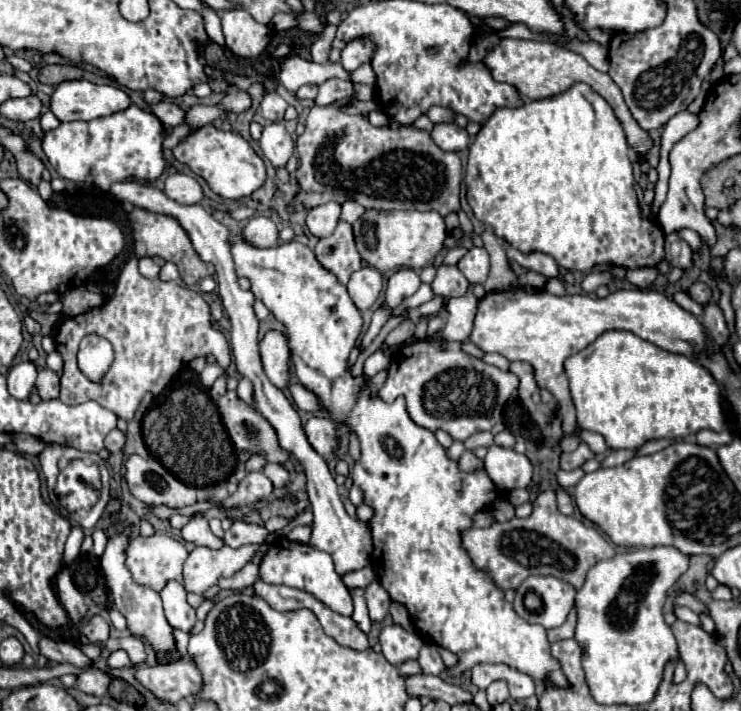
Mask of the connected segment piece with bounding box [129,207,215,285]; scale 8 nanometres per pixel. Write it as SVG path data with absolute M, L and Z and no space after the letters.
M133 207L133 211L129 213L129 221L133 227L133 241L135 241L135 253L139 257L161 257L165 261L171 261L179 267L181 279L187 285L197 285L203 277L213 275L215 269L213 265L201 261L201 257L197 255L197 251L191 245L189 235L185 233L185 229L179 225L177 219L169 217L169 215L161 215L161 213L153 213L141 207Z

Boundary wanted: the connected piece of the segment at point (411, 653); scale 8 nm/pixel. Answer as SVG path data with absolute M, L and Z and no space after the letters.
M397 623L385 625L381 629L379 643L383 647L383 655L391 665L401 665L403 661L415 659L419 649L423 647L423 641L419 635L411 635Z

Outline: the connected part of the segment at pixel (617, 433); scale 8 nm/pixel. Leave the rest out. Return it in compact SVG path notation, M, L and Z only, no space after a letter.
M607 331L589 347L565 361L571 397L577 409L577 425L601 433L611 449L637 449L655 439L691 439L701 429L723 431L721 389L713 375L697 361L669 353L629 331Z

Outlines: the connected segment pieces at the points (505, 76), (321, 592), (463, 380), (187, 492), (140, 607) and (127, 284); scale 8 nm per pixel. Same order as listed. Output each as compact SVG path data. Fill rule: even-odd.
M501 39L497 47L493 47L491 51L487 51L483 63L485 63L485 67L489 69L489 73L491 73L491 77L495 81L513 85L525 101L527 99L533 101L533 99L553 97L557 93L563 93L565 89L569 89L577 81L587 83L587 85L591 85L593 91L597 91L613 107L617 119L621 121L621 125L625 129L629 145L635 151L639 151L639 153L647 153L647 149L651 147L649 135L637 125L637 121L633 121L633 117L631 117L631 113L629 113L629 109L627 109L627 105L623 101L621 89L613 83L613 79L607 73L601 73L601 71L593 69L579 53L573 53L573 51L569 51L565 47L559 47L555 43L549 43L549 41Z
M275 539L269 545L269 551L265 553L265 557L261 559L259 565L259 575L265 583L275 583L275 585L287 585L287 587L297 587L301 591L311 593L317 601L321 601L325 607L329 607L331 611L349 617L353 613L353 599L349 589L345 587L345 583L341 581L339 573L335 571L333 559L329 557L329 553L319 551L311 545L303 545L303 543L293 543L289 539Z
M435 333L431 339L415 339L411 343L401 345L395 351L389 365L389 377L385 385L379 389L379 397L387 403L393 403L399 395L403 395L407 399L407 411L417 425L429 431L443 429L455 441L465 441L479 431L491 431L493 425L503 421L503 407L511 399L517 387L519 387L519 381L511 371L501 371L493 365L487 365L485 361L467 355L461 349L459 341L443 343L441 333Z
M137 453L125 461L125 481L129 491L147 505L191 505L197 501L195 489L177 481L157 459L143 459Z
M125 529L123 533L117 533L115 537L109 537L107 549L101 555L101 567L105 571L109 591L113 593L113 605L127 619L127 629L135 637L143 637L155 651L175 651L177 647L175 647L173 627L165 619L165 613L161 609L161 597L159 597L159 593L153 591L153 589L149 589L149 587L145 587L145 585L137 585L131 579L131 573L125 569L125 545L129 543L127 535L129 535L129 529Z
M133 257L127 261L127 265L123 267L119 279L117 279L117 287L113 297L103 303L101 307L95 307L87 313L75 315L75 317L65 317L59 325L59 331L55 335L55 345L57 351L61 353L63 361L65 361L65 369L61 375L61 395L59 401L63 401L65 405L79 405L85 401L97 401L101 407L113 411L117 417L123 419L131 419L137 405L141 403L143 395L149 391L153 395L159 395L165 391L169 379L183 367L187 365L191 359L195 357L205 357L205 355L215 355L217 363L227 371L231 365L231 353L229 353L229 343L225 339L225 335L217 329L213 329L211 325L211 313L209 313L209 305L205 303L205 299L195 291L189 289L181 283L181 279L177 281L161 281L161 279L147 279L139 273L137 267L139 259ZM89 333L97 333L99 337L105 337L115 351L115 359L109 367L109 371L105 373L105 377L99 383L93 383L91 379L87 379L81 369L77 367L77 349L79 349L79 341L89 335Z

